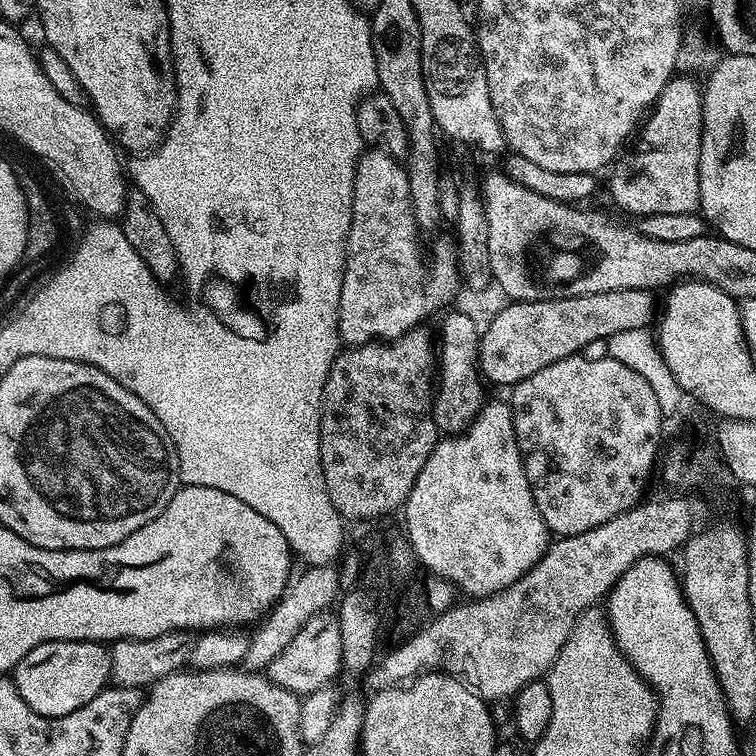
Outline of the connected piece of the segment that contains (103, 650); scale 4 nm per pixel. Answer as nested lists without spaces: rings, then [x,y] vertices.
[[[51,640],[34,646],[15,666],[18,694],[40,716],[65,716],[109,687],[112,653],[99,640]]]

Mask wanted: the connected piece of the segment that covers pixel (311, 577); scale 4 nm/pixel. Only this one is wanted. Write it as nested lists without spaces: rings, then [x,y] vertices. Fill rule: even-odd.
[[[318,564],[303,569],[305,572],[300,577],[297,575],[291,581],[289,587],[284,589],[283,596],[272,605],[257,627],[258,630],[249,637],[249,642],[242,664],[247,671],[265,671],[268,664],[276,657],[282,649],[289,644],[290,638],[297,630],[311,618],[316,612],[323,611],[329,607],[328,604],[341,595],[339,586],[339,574],[335,567]]]

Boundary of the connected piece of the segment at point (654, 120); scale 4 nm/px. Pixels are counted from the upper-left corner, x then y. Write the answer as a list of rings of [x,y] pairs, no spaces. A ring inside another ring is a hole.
[[[676,74],[668,80],[652,105],[635,137],[636,145],[632,152],[625,151],[615,161],[611,169],[612,177],[608,180],[608,188],[612,191],[612,200],[624,212],[633,212],[633,217],[646,215],[695,213],[700,206],[700,127],[702,126],[702,88],[695,84],[688,74]]]

